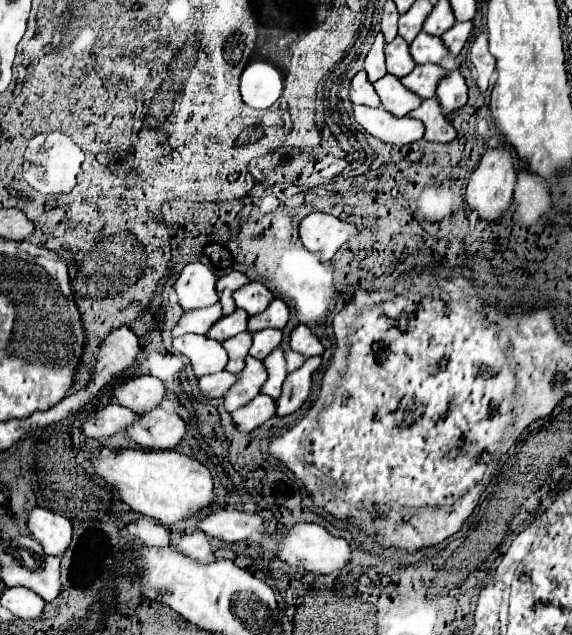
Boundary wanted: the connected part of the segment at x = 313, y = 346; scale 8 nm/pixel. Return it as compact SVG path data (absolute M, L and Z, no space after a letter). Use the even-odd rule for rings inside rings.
M299 325L293 333L291 333L291 341L289 341L293 351L303 353L305 357L311 355L321 355L325 351L323 343L319 341L319 337L307 327L307 325Z

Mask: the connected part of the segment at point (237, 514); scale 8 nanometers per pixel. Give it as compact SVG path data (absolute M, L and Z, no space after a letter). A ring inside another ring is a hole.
M219 509L215 513L209 513L205 519L201 519L197 527L207 535L221 537L229 543L247 541L251 537L267 533L267 525L261 515L247 515L237 509Z

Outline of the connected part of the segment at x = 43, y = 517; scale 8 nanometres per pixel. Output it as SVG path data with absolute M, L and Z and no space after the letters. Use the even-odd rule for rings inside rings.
M35 507L29 513L27 525L33 539L37 539L43 545L43 551L47 555L63 555L71 545L73 537L71 521L63 515L53 513L51 509Z

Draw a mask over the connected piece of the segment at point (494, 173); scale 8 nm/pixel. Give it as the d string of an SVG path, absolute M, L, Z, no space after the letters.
M489 147L485 151L479 167L469 177L465 199L467 199L469 209L475 211L481 221L499 223L511 205L513 187L515 187L515 167L513 167L511 153L503 147Z

